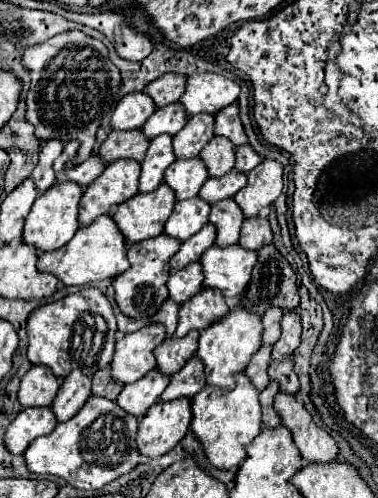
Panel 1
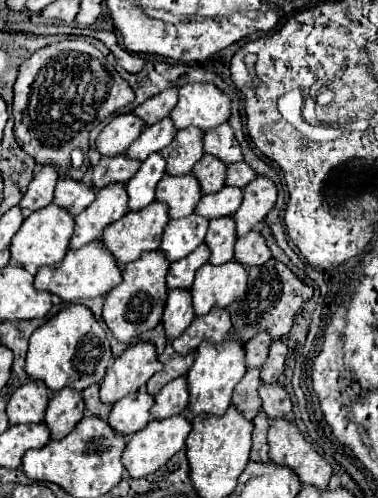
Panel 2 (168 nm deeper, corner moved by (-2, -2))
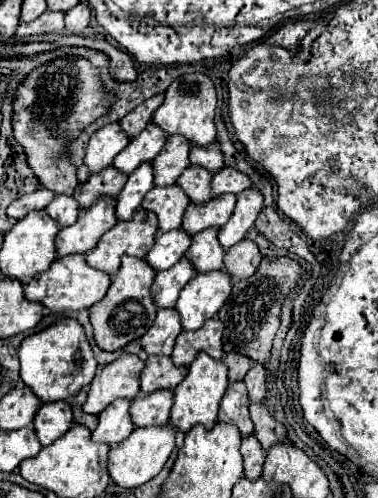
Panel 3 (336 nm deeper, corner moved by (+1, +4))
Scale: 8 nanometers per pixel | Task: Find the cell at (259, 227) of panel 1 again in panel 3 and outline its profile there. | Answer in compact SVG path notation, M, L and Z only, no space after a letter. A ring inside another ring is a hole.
M245 238L241 242L237 242L235 246L231 246L225 254L225 270L235 278L235 280L243 280L243 278L249 278L259 262L261 262L261 252L259 252L259 246Z

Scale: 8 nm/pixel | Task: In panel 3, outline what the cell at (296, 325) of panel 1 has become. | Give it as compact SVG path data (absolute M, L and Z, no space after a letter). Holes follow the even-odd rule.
M255 364L251 368L251 372L247 372L247 376L243 378L247 384L247 392L251 400L263 400L267 394L267 366L265 364Z

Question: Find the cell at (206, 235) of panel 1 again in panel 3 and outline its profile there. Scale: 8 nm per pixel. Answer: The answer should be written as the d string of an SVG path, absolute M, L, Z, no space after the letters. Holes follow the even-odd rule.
M183 256L177 264L173 264L173 268L159 272L155 276L153 286L151 286L151 294L155 298L155 304L161 308L175 306L181 290L185 288L185 284L193 276L195 276L195 268L193 268L193 264L189 264L187 256Z

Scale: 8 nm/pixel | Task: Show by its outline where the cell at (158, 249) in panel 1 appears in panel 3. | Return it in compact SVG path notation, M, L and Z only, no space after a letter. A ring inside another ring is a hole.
M137 256L121 258L121 268L113 276L113 282L111 282L105 298L89 308L95 342L103 350L109 350L109 352L119 350L119 348L127 346L129 342L141 338L149 330L149 326L155 320L155 312L157 312L157 306L151 296L151 284L155 280L155 274L157 272L149 266L149 262L145 258L137 258Z

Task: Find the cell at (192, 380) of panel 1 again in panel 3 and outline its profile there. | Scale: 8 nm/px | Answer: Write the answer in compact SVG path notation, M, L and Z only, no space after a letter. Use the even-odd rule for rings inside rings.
M157 390L145 398L137 398L131 404L131 418L135 426L159 426L169 422L173 406L171 390Z

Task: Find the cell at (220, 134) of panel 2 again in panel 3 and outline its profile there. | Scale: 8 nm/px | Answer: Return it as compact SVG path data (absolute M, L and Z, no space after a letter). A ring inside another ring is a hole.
M217 140L209 146L193 146L189 158L191 158L191 164L203 166L203 168L213 170L213 172L217 172L225 166L225 156L223 156Z

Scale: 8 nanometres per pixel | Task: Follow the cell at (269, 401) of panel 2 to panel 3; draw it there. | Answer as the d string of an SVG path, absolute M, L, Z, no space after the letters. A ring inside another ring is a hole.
M253 402L249 406L249 410L251 410L251 420L255 424L257 440L263 444L263 450L267 450L275 442L287 440L285 426L277 418L271 416L271 412L265 406L265 402Z

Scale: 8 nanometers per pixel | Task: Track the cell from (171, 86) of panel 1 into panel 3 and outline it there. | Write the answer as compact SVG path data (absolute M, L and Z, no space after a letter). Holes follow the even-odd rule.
M157 94L145 104L139 104L135 110L131 110L125 118L121 118L121 128L129 134L129 138L135 138L153 118L153 112L159 108L159 104L165 100L165 94Z

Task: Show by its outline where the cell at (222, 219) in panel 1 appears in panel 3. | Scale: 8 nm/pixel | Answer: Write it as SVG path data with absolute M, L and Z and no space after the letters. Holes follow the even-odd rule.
M205 228L193 234L193 244L187 252L187 258L193 262L197 272L223 270L225 248L219 244L217 234L219 234L219 228Z

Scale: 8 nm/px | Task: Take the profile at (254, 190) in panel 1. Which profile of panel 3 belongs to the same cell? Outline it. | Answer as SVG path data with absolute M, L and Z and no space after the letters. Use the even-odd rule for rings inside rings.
M255 186L237 194L235 212L233 212L231 220L225 226L221 226L221 230L219 230L221 246L231 248L239 240L243 240L245 234L253 228L259 212L261 212L261 206L263 206L263 194Z

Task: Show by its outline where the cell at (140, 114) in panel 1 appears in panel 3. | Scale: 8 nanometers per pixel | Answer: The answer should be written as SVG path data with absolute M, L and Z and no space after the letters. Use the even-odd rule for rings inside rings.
M119 122L107 124L99 130L95 130L95 134L89 140L87 146L87 154L85 154L85 164L89 166L89 170L101 172L103 168L107 168L113 158L129 144L129 136L125 136L125 130L121 130Z

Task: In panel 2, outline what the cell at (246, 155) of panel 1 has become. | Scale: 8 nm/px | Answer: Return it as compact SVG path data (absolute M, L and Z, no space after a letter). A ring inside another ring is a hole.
M236 162L232 166L228 166L226 170L226 186L236 186L236 188L244 188L248 182L252 182L252 178L256 178L254 170L246 164L246 162Z

